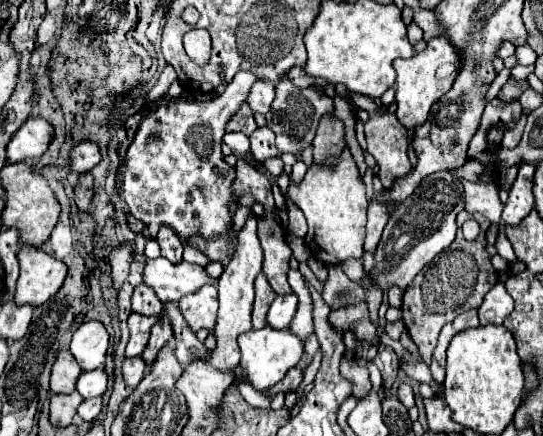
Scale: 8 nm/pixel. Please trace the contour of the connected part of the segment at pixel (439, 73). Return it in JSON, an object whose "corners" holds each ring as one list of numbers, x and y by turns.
{"corners":[[446,35,434,37,428,41,428,47,422,53,416,53,410,59,396,59,396,117,404,127,416,127,426,121,430,107,450,91,458,71,462,69,462,57,458,55,456,47,446,39]]}

